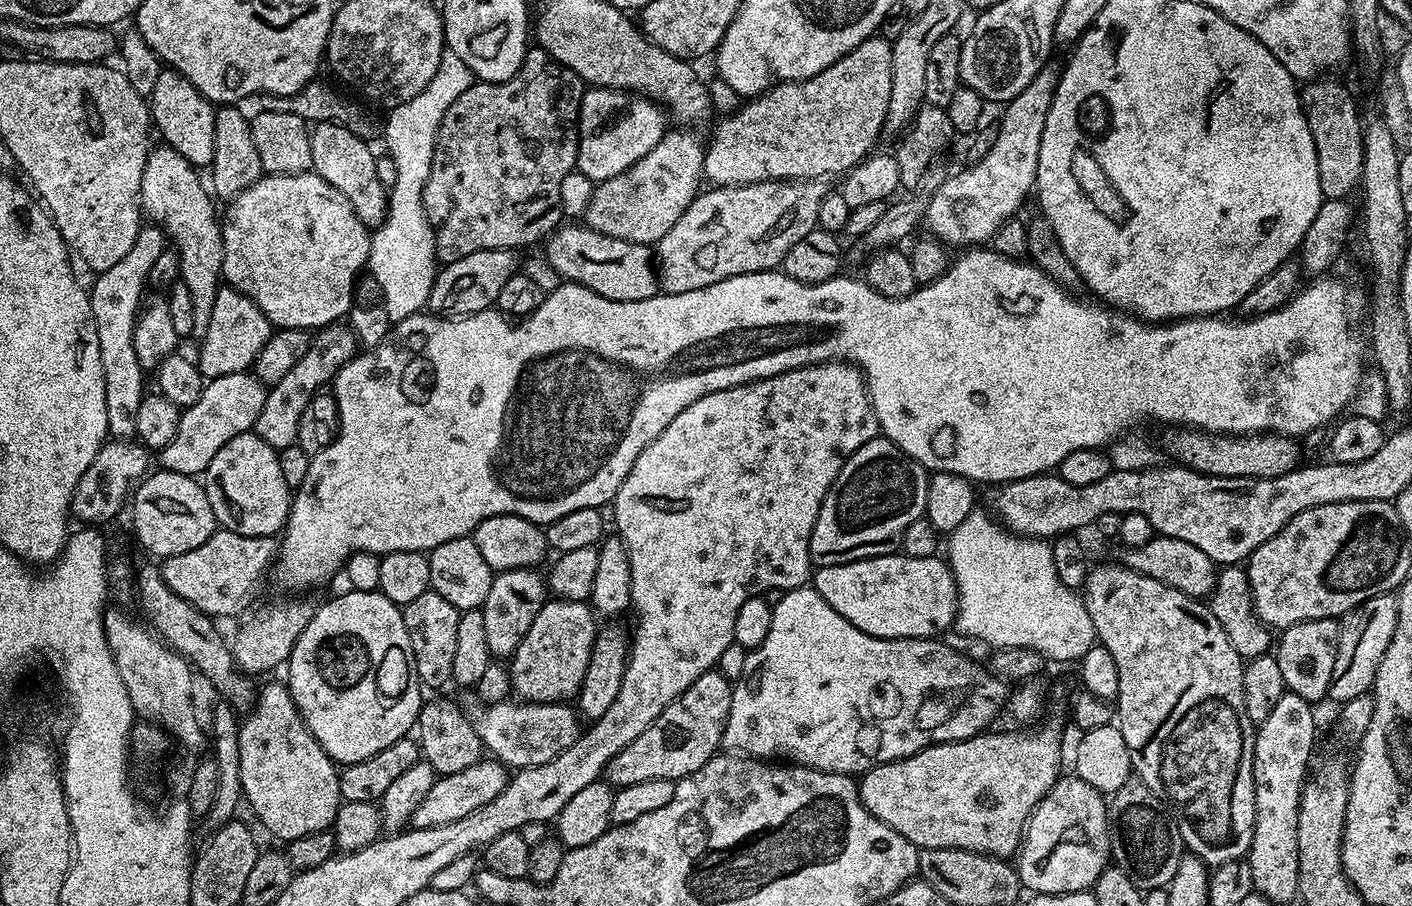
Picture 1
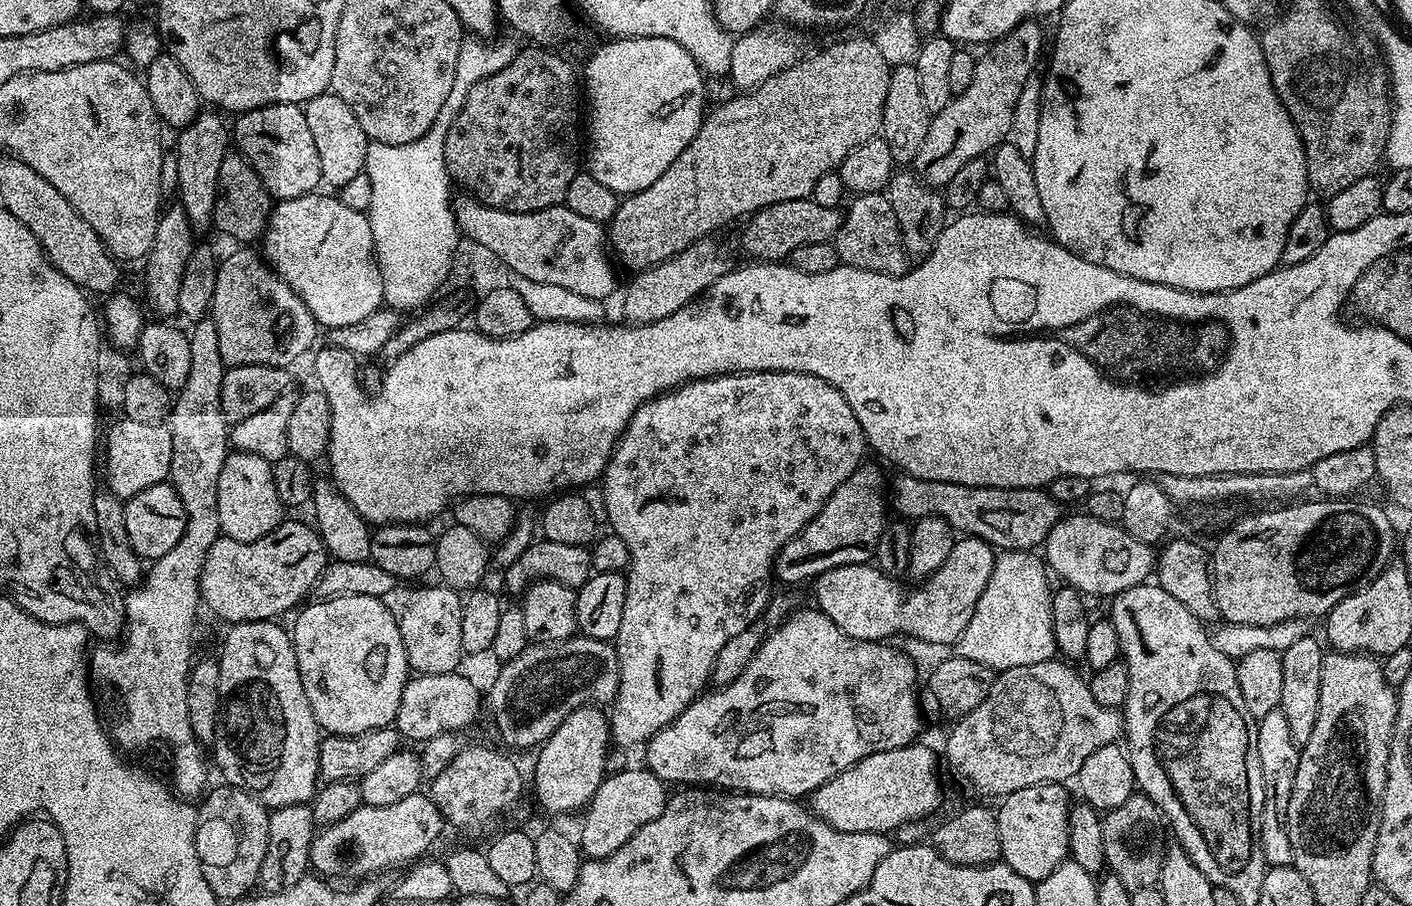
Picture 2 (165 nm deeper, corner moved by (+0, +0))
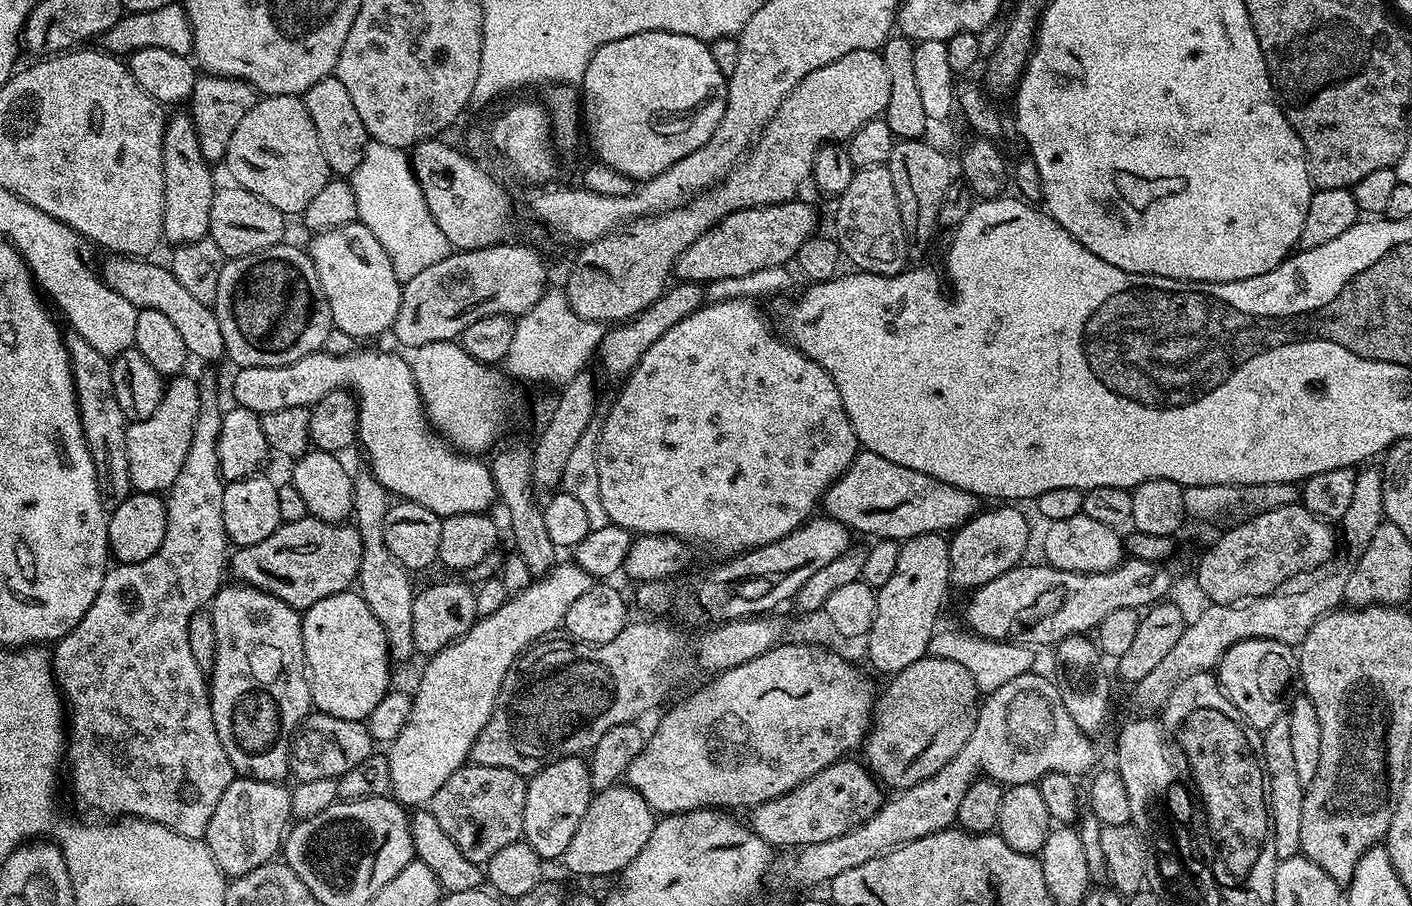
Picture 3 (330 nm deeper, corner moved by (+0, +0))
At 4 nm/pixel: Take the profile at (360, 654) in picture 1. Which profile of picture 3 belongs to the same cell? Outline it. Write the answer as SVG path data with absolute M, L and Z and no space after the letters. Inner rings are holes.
M359 591L339 592L330 598L322 598L322 602L314 602L314 606L303 609L300 625L304 663L308 673L308 689L312 692L315 711L325 712L334 718L367 721L374 706L378 706L378 702L382 702L382 698L390 691L391 684L388 683L392 680L391 666L393 667L388 655L386 634L382 630L382 622L374 618L374 610L366 606Z

